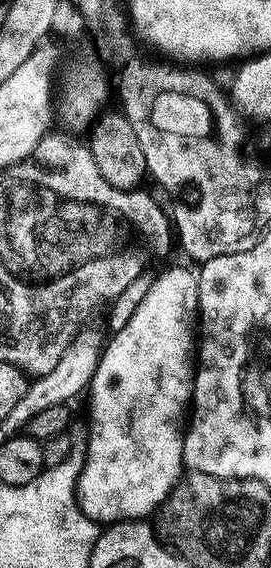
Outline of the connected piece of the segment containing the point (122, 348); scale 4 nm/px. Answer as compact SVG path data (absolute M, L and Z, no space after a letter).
M169 267L149 288L145 296L137 303L137 308L129 315L129 320L113 335L113 340L104 344L101 359L87 388L89 395L89 443L85 447L85 464L77 482L77 501L88 519L101 525L122 522L123 517L144 516L145 507L160 508L163 500L169 496L170 487L174 487L177 478L173 476L173 425L183 425L173 417L173 399L181 399L181 391L193 391L195 367L181 367L181 351L195 351L195 316L197 309L197 275L185 267Z

